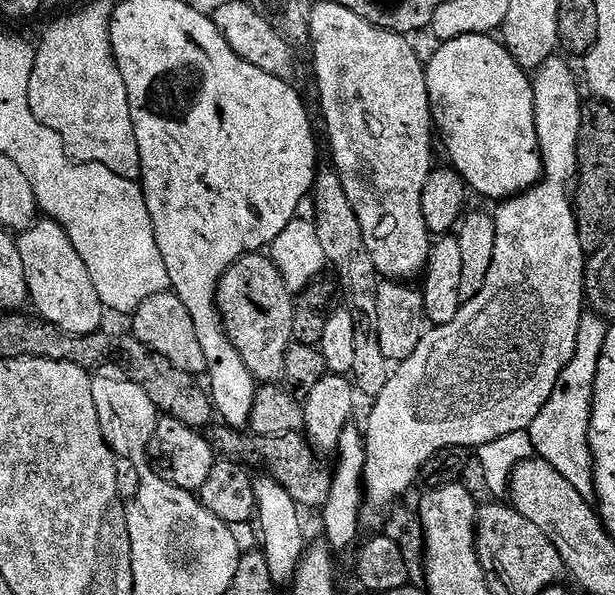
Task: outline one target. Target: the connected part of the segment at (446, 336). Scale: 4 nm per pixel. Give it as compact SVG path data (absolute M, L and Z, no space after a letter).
M554 55L539 67L532 76L533 100L535 101L535 129L537 130L537 141L541 148L541 166L543 174L540 183L524 191L522 195L515 195L506 199L500 204L501 207L495 211L495 257L491 257L491 273L487 273L487 281L483 289L471 301L461 304L455 321L451 321L442 327L433 327L426 330L424 337L419 341L419 349L411 353L411 357L404 359L402 363L396 364L395 370L390 374L383 393L379 393L371 403L367 411L367 422L364 424L365 452L365 478L363 480L363 495L373 507L385 507L389 509L394 506L417 483L422 474L422 467L425 463L436 457L436 454L448 447L466 447L478 449L487 442L493 442L497 438L507 437L508 434L518 433L519 430L528 431L532 422L539 416L540 410L547 405L555 389L559 375L563 373L564 367L571 361L573 348L571 340L578 336L582 312L586 310L587 300L585 297L585 264L587 262L586 248L582 247L577 232L577 216L575 214L575 203L571 198L571 188L575 183L577 174L577 142L581 132L581 113L583 110L583 98L581 91L577 88L577 79L568 63L559 55Z

